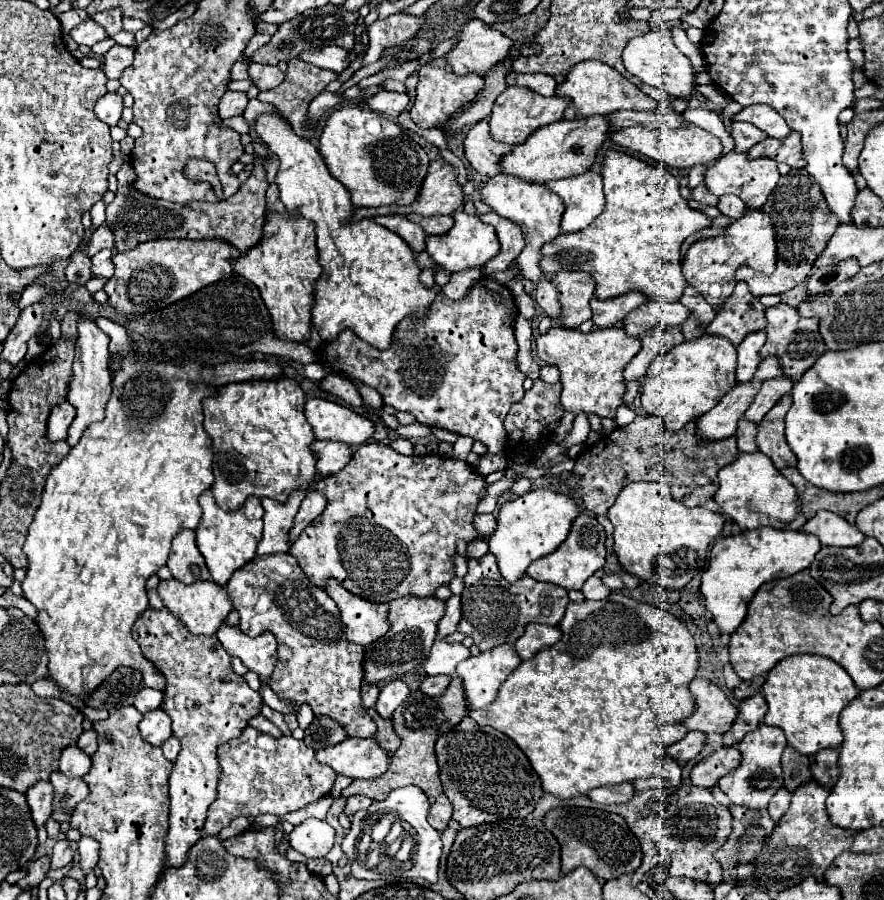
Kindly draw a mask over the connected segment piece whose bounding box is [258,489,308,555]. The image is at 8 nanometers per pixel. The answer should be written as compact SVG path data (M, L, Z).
M294 489L288 495L286 503L278 503L274 499L264 497L264 533L258 543L258 555L270 555L278 551L288 551L288 531L294 523L298 507L306 497L306 489Z

